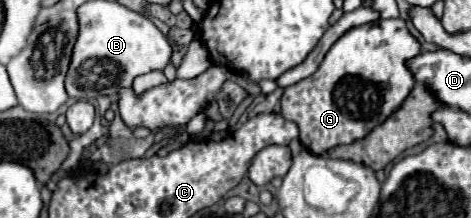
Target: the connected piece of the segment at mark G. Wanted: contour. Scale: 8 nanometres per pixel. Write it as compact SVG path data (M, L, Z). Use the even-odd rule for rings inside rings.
M401 17L351 27L335 41L311 77L283 91L281 115L297 123L299 141L315 155L327 155L333 147L361 141L409 97L417 81L407 61L421 53L421 43Z

